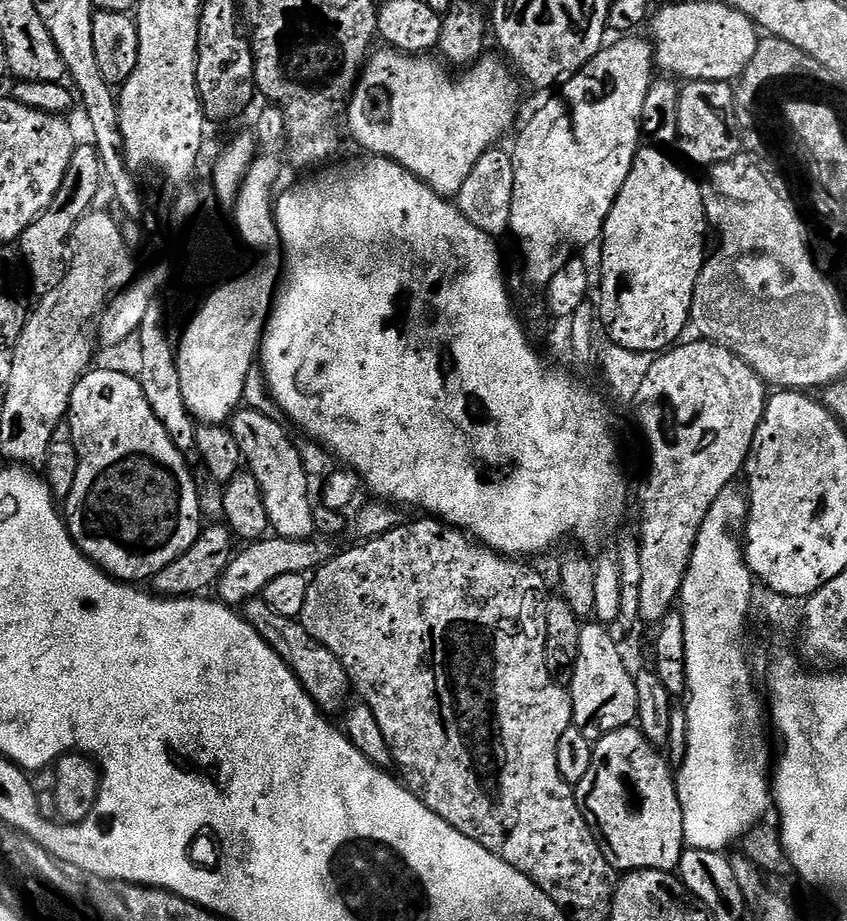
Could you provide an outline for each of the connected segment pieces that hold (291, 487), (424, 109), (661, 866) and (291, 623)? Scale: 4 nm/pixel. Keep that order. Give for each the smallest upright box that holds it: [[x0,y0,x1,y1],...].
[[230,407,317,540],[346,46,521,197],[574,727,686,873],[242,598,350,714]]

